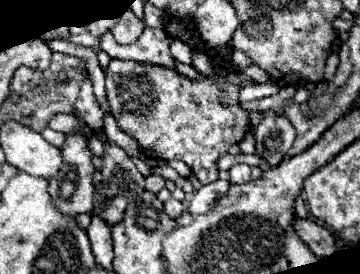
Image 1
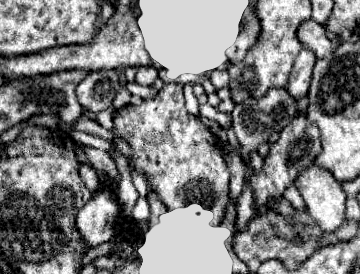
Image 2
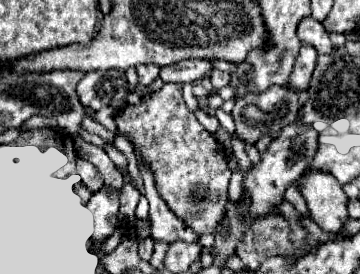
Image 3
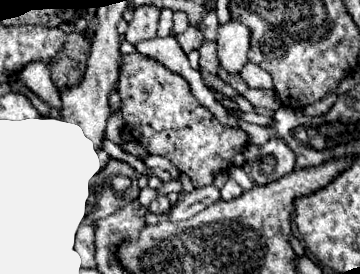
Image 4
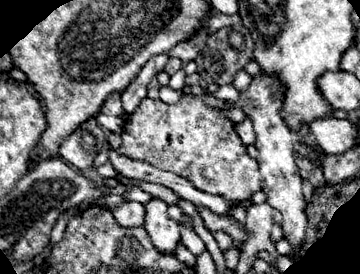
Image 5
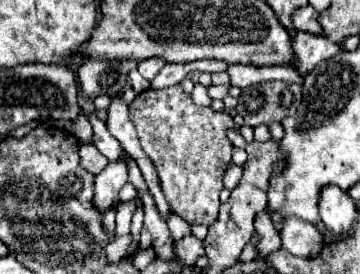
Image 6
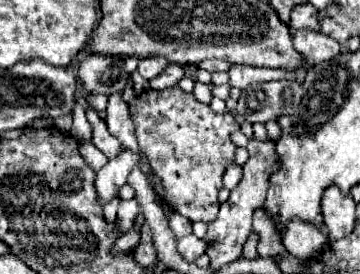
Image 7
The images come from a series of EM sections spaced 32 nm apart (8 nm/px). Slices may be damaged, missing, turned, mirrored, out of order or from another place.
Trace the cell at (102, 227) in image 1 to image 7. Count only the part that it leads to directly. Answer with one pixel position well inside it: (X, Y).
(313, 47)

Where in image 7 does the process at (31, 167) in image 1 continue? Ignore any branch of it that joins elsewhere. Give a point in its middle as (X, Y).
(339, 212)

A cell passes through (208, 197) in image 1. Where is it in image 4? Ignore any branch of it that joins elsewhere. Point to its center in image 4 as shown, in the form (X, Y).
(187, 205)

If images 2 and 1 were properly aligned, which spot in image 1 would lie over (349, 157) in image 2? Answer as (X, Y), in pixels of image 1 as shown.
(21, 197)

